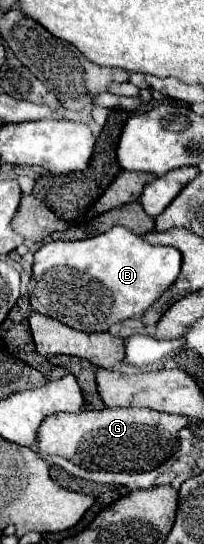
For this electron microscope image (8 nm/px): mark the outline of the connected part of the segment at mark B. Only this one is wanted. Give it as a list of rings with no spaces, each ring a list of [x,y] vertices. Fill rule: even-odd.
[[[123,226],[85,238],[53,240],[35,252],[29,302],[39,314],[55,318],[81,332],[105,332],[111,324],[141,316],[179,276],[181,252],[173,246],[153,246]]]

